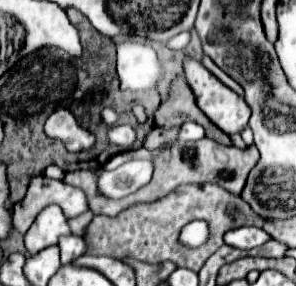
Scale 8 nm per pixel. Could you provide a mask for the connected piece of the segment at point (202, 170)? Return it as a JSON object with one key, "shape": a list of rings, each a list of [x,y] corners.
{"shape":[[[154,126],[148,132],[142,148],[146,148],[150,152],[160,148],[162,152],[154,160],[154,174],[152,174],[152,180],[146,186],[142,186],[134,194],[130,194],[126,198],[120,198],[120,200],[114,200],[114,198],[108,198],[108,196],[102,196],[98,192],[90,192],[88,190],[88,208],[94,214],[114,216],[114,214],[120,214],[122,210],[126,210],[128,206],[132,206],[136,202],[158,200],[158,198],[170,194],[180,184],[214,182],[214,184],[220,184],[222,188],[230,190],[232,194],[240,194],[242,192],[246,176],[252,170],[254,162],[258,160],[258,150],[256,150],[254,144],[250,144],[246,150],[240,150],[236,146],[222,146],[222,144],[218,144],[218,142],[214,142],[210,138],[202,138],[202,140],[196,140],[196,142],[180,142],[178,140],[178,132],[180,132],[180,126],[172,126],[172,128]]]}

